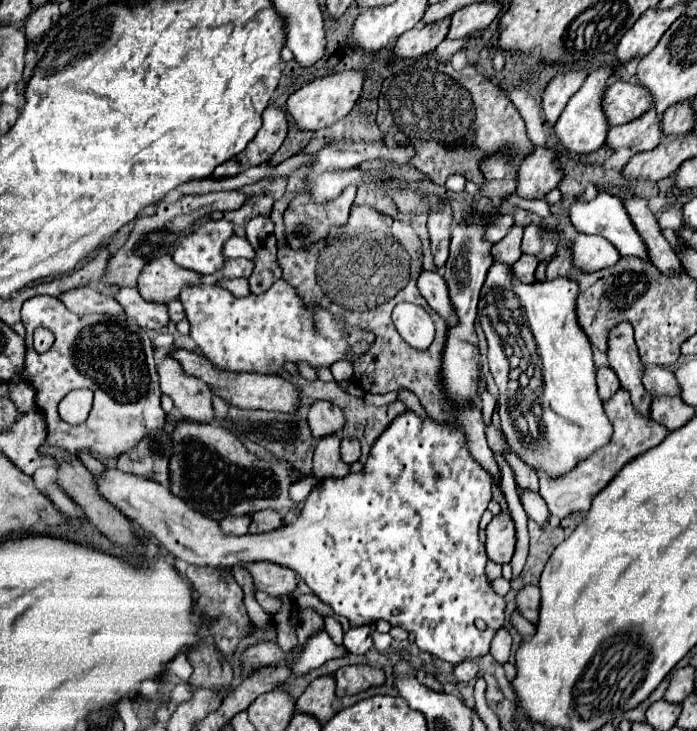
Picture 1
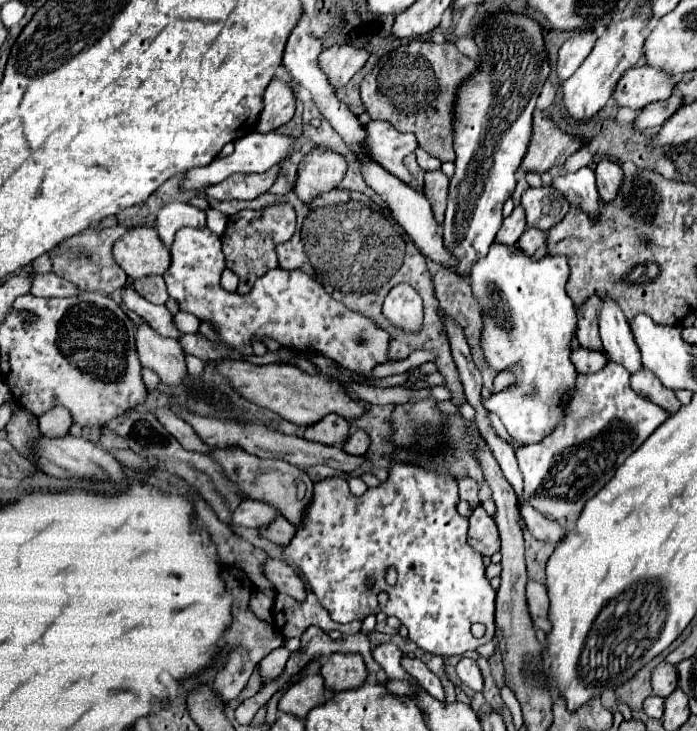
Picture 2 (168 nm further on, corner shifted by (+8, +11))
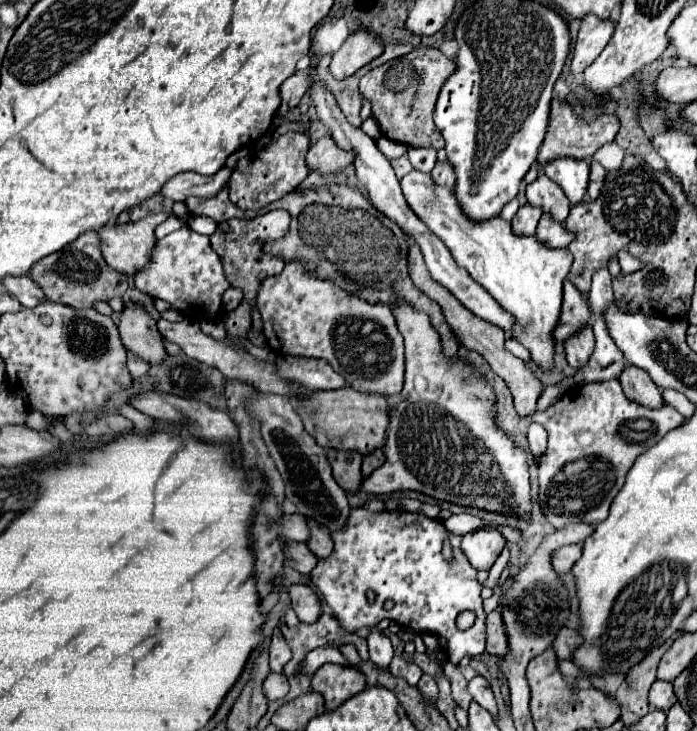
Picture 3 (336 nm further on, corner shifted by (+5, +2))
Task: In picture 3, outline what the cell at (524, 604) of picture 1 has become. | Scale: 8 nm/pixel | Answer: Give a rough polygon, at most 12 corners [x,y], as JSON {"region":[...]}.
{"region":[[562,628],[552,644],[560,660],[572,660],[582,646],[578,630]]}

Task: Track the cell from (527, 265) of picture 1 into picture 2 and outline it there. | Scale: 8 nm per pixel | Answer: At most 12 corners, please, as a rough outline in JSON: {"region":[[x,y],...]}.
{"region":[[527,229],[517,247],[531,259],[543,259],[545,233]]}

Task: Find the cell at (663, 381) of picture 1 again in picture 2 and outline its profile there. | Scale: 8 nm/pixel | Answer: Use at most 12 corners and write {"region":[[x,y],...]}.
{"region":[[611,299],[599,313],[609,361],[629,373],[643,369],[623,311]]}

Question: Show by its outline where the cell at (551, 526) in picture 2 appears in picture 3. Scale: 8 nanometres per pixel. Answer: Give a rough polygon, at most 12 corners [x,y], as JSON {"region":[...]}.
{"region":[[582,544],[556,550],[552,564],[560,574],[572,574],[582,556]]}

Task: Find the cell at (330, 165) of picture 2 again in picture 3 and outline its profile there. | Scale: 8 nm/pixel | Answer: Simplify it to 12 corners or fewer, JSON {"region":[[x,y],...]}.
{"region":[[332,136],[308,150],[306,164],[322,174],[338,172],[354,160]]}

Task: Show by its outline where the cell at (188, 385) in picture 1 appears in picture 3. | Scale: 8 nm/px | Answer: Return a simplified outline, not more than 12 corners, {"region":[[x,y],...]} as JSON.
{"region":[[124,304],[118,322],[128,350],[150,364],[166,350],[156,320],[140,304]]}

